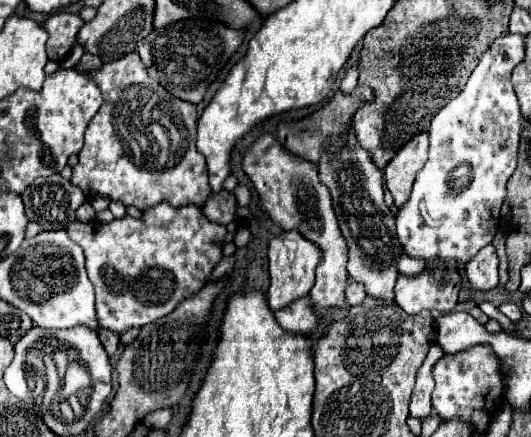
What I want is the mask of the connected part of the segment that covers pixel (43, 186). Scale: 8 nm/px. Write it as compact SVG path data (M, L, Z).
M51 175L51 177L37 177L21 195L23 205L25 205L25 213L29 217L29 221L35 221L41 231L53 231L53 229L65 229L69 223L75 221L75 211L79 205L83 205L87 201L85 193L71 185L67 179L63 179L61 175Z

